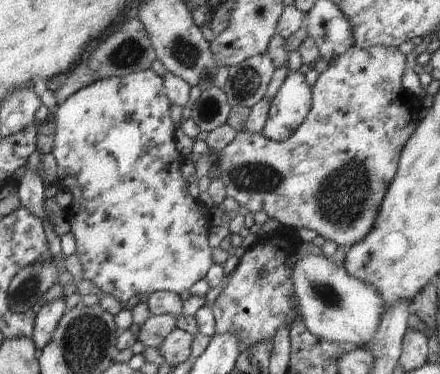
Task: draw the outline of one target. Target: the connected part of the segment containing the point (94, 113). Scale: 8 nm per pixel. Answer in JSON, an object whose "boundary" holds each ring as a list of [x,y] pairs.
{"boundary":[[[147,69],[125,76],[98,80],[87,85],[58,104],[53,112],[56,135],[55,147],[51,153],[57,163],[58,185],[61,189],[72,193],[72,202],[65,209],[65,215],[71,225],[70,232],[76,239],[75,254],[82,265],[83,279],[93,283],[98,289],[101,289],[102,293],[111,295],[123,305],[134,295],[144,295],[144,293],[150,295],[154,292],[172,292],[179,295],[182,291],[190,289],[194,283],[198,283],[200,279],[204,279],[208,270],[215,268],[211,248],[208,244],[209,229],[211,228],[210,213],[207,207],[200,205],[198,200],[188,194],[189,185],[180,171],[184,156],[176,150],[174,144],[177,125],[170,118],[170,105],[171,101],[168,99],[163,77],[153,70]]]}

